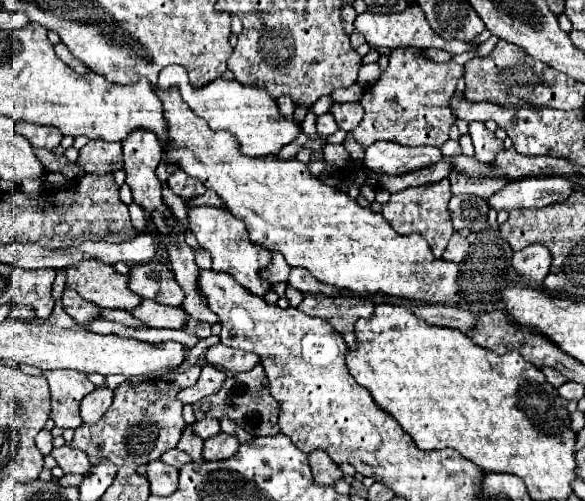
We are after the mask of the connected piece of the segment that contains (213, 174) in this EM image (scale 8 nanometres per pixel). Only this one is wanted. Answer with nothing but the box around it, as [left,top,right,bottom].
[159,88,460,306]

